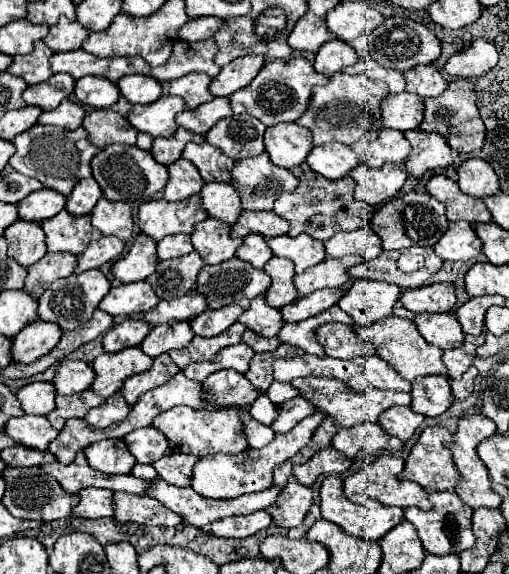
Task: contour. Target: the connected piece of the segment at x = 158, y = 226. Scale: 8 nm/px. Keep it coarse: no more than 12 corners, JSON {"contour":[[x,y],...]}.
{"contour":[[201,198],[151,200],[139,206],[139,228],[153,240],[189,234],[207,218]]}

